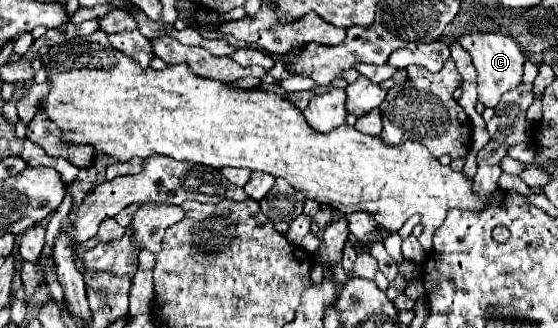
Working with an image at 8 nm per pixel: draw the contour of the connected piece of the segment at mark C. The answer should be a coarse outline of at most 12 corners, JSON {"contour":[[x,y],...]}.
{"contour":[[502,32],[458,42],[476,68],[478,100],[494,108],[522,82],[526,56]]}

